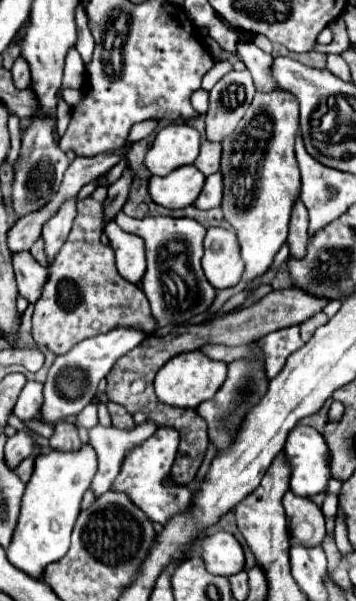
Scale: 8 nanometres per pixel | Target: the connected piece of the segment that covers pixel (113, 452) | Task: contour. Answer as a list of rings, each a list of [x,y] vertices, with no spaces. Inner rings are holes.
[[[145,421],[129,431],[117,427],[103,427],[103,425],[95,425],[93,429],[89,429],[91,437],[89,443],[95,449],[99,461],[97,473],[89,487],[95,497],[101,497],[105,491],[109,491],[111,481],[115,481],[119,473],[121,457],[127,455],[127,451],[133,449],[135,445],[149,439],[157,431],[157,427],[159,425],[155,425],[155,421]]]

